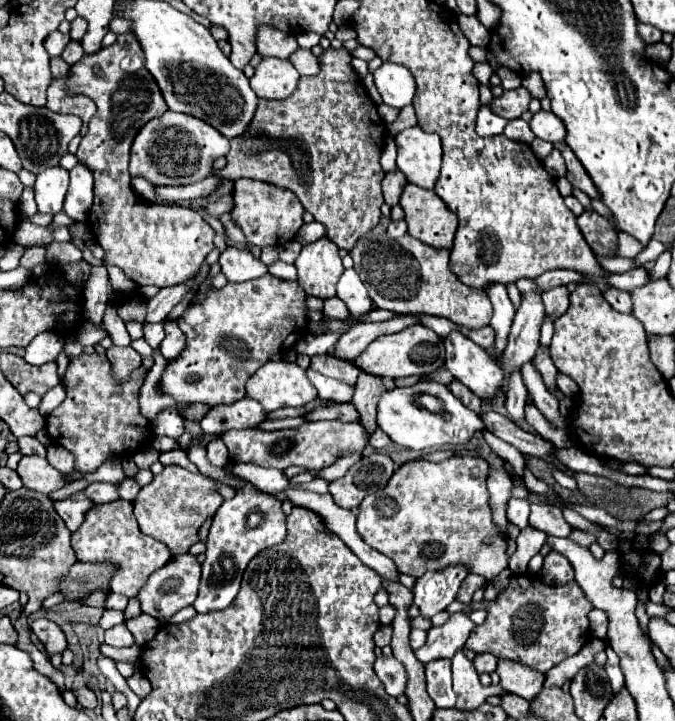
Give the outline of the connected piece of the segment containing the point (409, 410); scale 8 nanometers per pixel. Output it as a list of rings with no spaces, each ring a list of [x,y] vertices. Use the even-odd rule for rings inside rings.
[[[423,380],[409,388],[391,388],[381,394],[377,402],[377,426],[399,446],[407,446],[411,450],[429,450],[433,446],[445,446],[445,444],[465,444],[473,438],[477,431],[485,429],[481,418],[465,408],[445,384]],[[419,394],[431,394],[431,396],[447,396],[447,414],[445,412],[429,412],[421,408],[415,402],[415,396]]]

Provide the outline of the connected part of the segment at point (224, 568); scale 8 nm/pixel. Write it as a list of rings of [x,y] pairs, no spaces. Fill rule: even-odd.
[[[253,486],[245,488],[245,492],[237,492],[235,498],[225,500],[223,506],[217,510],[213,524],[207,536],[207,552],[203,562],[203,576],[199,584],[199,594],[193,602],[197,614],[207,614],[213,610],[223,610],[231,604],[231,600],[239,592],[243,570],[247,568],[249,560],[261,552],[263,548],[281,544],[287,536],[285,528],[285,514],[281,510],[279,500],[265,496],[261,492],[253,492]]]

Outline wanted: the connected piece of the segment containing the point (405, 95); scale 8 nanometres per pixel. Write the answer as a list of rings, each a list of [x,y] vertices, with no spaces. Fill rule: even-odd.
[[[385,62],[375,70],[373,76],[385,104],[393,108],[403,108],[411,104],[415,96],[415,78],[405,66]]]

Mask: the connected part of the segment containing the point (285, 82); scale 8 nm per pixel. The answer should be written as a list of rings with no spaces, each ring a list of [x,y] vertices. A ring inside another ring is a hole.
[[[263,58],[249,82],[259,98],[283,100],[293,94],[297,80],[299,72],[293,68],[293,64],[289,64],[289,60]]]

